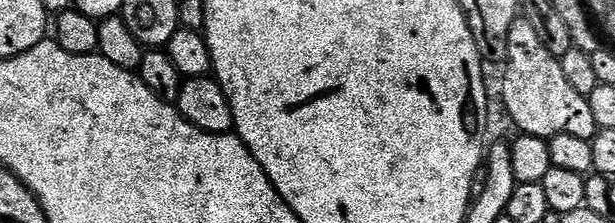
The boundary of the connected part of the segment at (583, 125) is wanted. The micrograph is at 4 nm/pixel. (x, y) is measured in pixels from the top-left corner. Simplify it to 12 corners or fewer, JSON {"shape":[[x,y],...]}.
{"shape":[[520,16],[501,102],[520,133],[592,142],[588,97]]}

